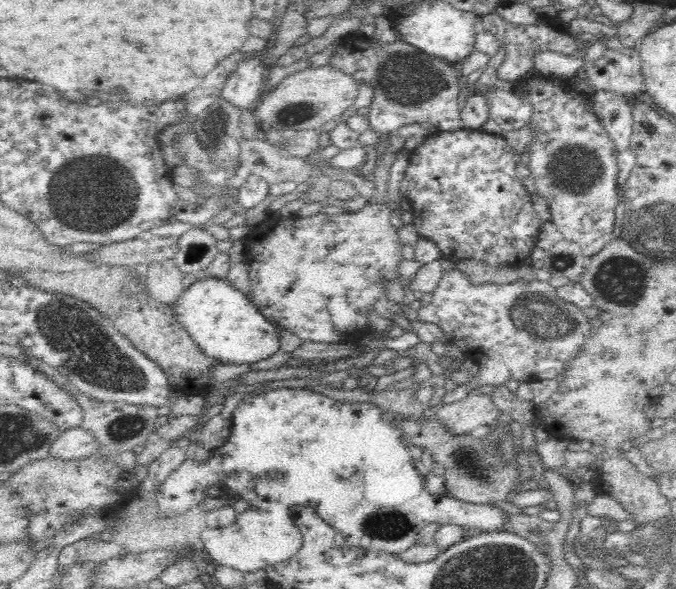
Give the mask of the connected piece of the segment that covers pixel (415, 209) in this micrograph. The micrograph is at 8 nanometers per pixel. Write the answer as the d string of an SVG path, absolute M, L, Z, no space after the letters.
M464 127L454 131L438 131L430 133L424 141L418 145L412 152L409 152L409 164L405 170L405 176L400 182L399 192L403 198L408 198L412 202L412 209L406 220L415 226L417 234L438 245L442 256L451 261L461 261L466 259L480 260L491 265L508 265L518 267L520 264L529 261L530 254L536 247L539 234L542 228L542 220L538 217L531 202L530 193L521 180L521 174L518 175L517 159L515 150L510 146L506 138L500 134L493 135L479 129Z

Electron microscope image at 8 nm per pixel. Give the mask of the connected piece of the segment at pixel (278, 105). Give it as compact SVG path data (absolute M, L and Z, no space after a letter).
M322 66L296 72L286 76L281 82L268 88L253 112L261 133L268 129L320 130L330 120L339 120L344 110L348 110L358 96L358 81L338 68Z

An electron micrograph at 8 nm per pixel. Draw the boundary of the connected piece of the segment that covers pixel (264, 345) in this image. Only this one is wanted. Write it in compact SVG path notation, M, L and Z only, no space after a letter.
M198 278L173 304L178 322L206 356L222 363L253 364L278 352L281 336L271 323L228 279Z

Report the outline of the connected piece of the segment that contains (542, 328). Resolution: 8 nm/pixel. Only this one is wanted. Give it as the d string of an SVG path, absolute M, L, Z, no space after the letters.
M454 268L443 273L438 286L432 291L430 302L424 304L413 313L420 321L438 324L445 333L448 343L458 346L467 352L473 361L478 363L479 371L475 377L464 384L457 384L452 391L443 395L442 402L434 408L423 405L423 418L436 418L438 408L463 400L466 393L483 385L502 386L508 380L522 382L538 382L541 380L559 379L570 358L576 358L592 332L590 319L582 313L582 309L568 303L558 295L556 288L549 283L551 275L544 268L531 268L536 279L528 281L518 279L510 284L472 283L462 271Z

